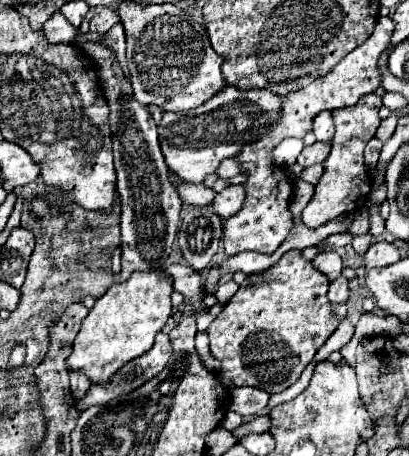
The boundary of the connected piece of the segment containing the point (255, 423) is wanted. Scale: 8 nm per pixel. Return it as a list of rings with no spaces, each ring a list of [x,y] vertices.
[[[257,416],[257,418],[251,418],[247,422],[243,422],[239,428],[235,428],[231,434],[235,438],[241,438],[241,436],[247,436],[251,432],[267,432],[269,430],[269,416]]]

